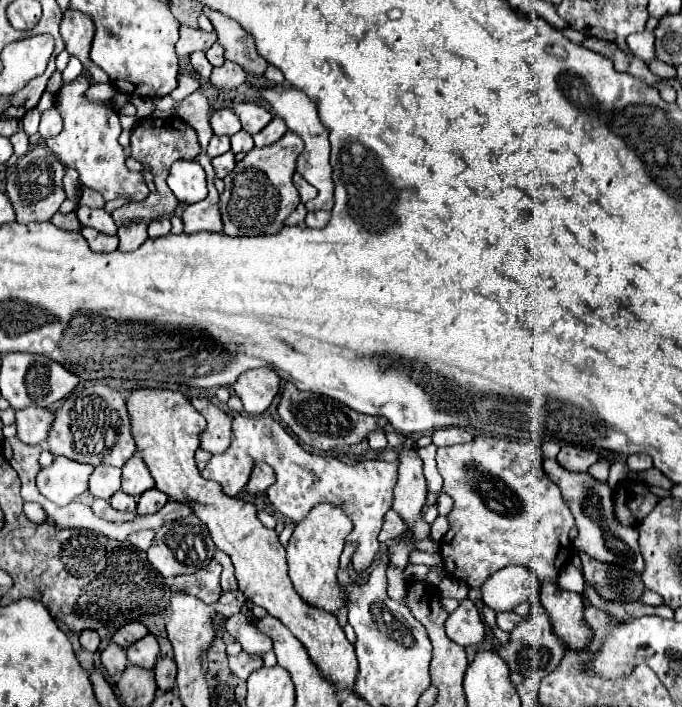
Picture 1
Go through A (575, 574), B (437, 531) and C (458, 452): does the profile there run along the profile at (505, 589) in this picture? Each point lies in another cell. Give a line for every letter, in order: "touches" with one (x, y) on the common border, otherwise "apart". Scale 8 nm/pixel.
A: apart
B: apart
C: touches (513, 564)

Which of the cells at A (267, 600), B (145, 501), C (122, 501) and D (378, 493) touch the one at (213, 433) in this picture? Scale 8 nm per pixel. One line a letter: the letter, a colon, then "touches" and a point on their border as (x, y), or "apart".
A: touches (204, 419)
B: apart
C: apart
D: touches (231, 438)

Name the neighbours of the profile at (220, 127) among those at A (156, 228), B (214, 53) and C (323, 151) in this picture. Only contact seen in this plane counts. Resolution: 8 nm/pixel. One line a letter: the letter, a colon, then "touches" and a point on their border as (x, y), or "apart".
A: apart
B: apart
C: apart

